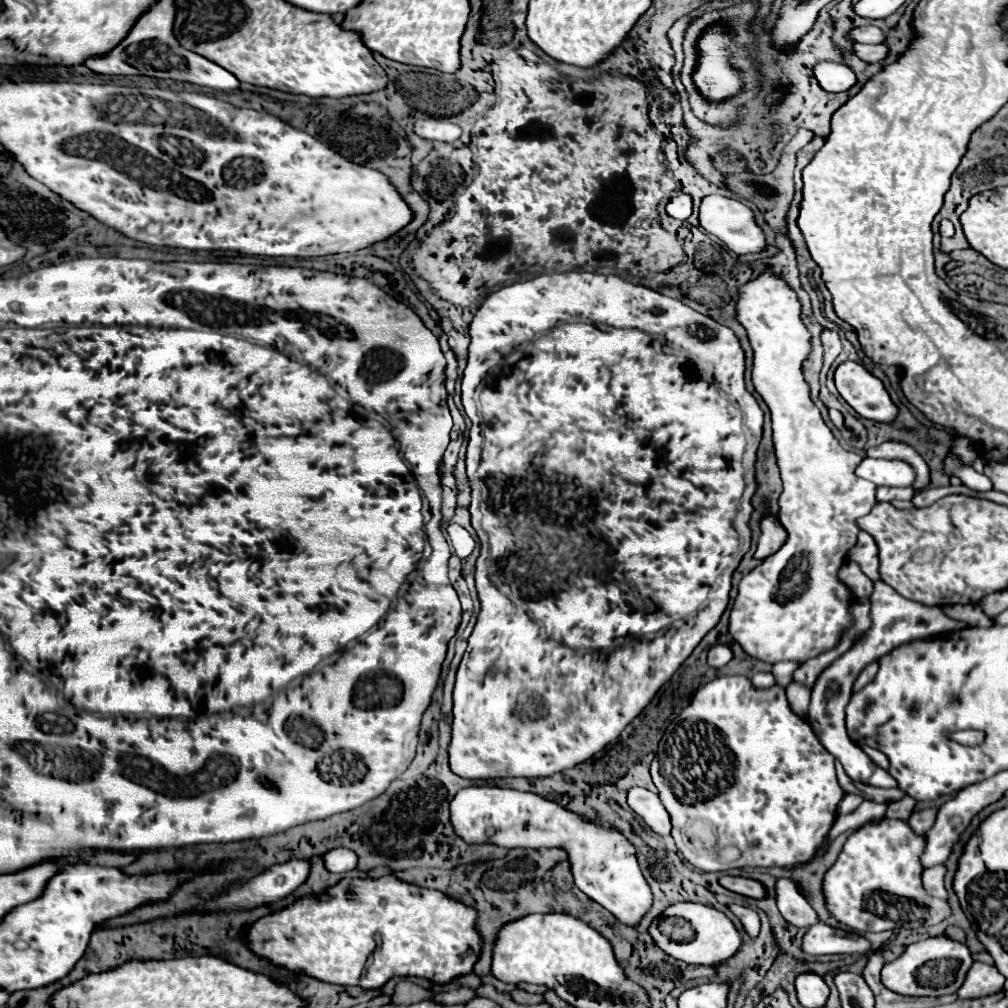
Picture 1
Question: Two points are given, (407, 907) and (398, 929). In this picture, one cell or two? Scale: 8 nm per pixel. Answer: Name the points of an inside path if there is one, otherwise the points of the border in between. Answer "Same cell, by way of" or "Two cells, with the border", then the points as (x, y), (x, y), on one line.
Same cell, by way of (401, 918)

